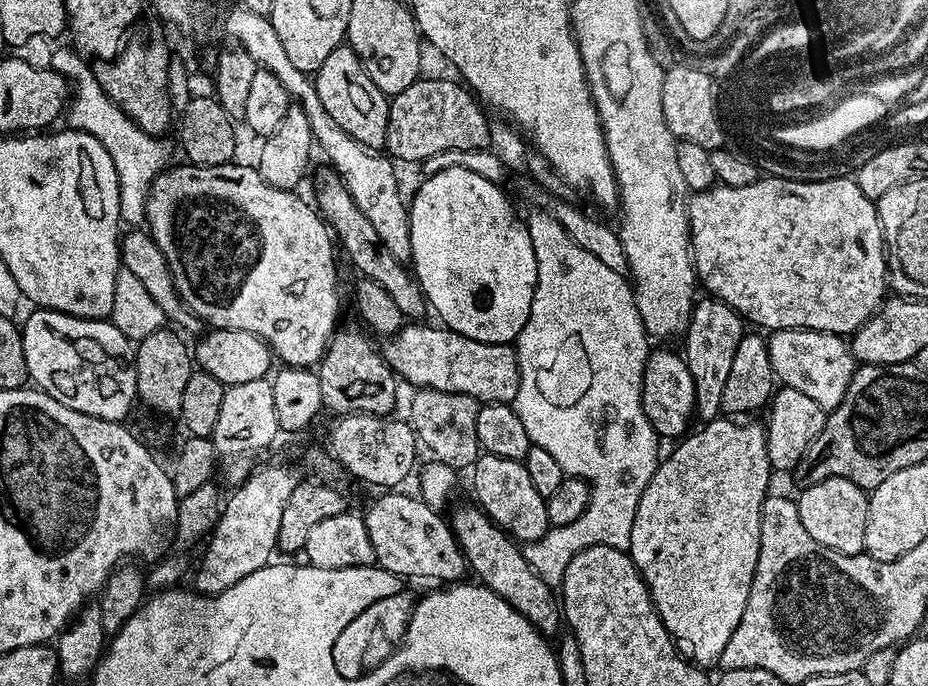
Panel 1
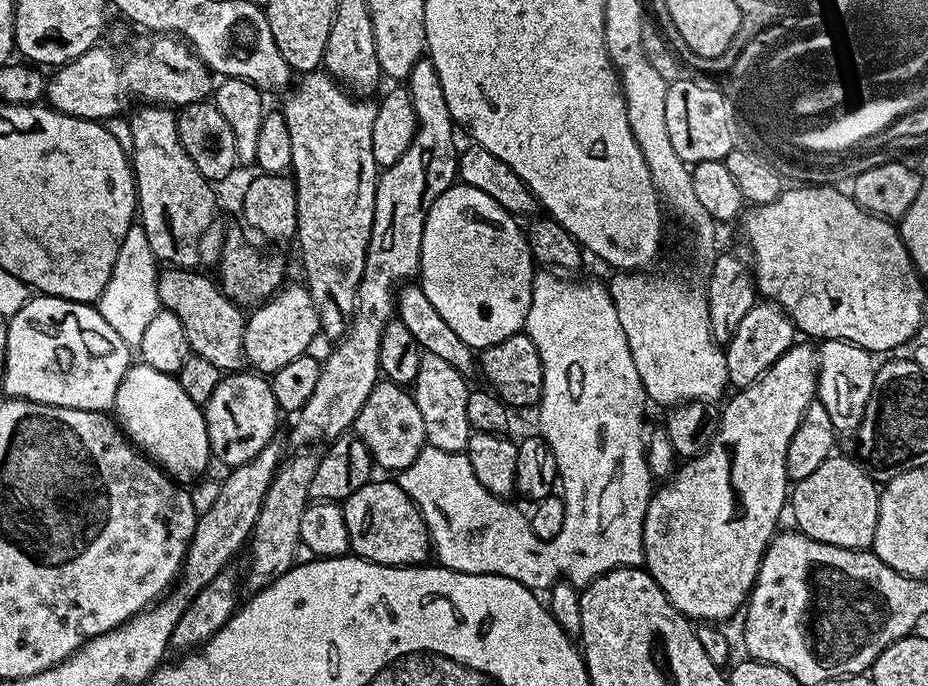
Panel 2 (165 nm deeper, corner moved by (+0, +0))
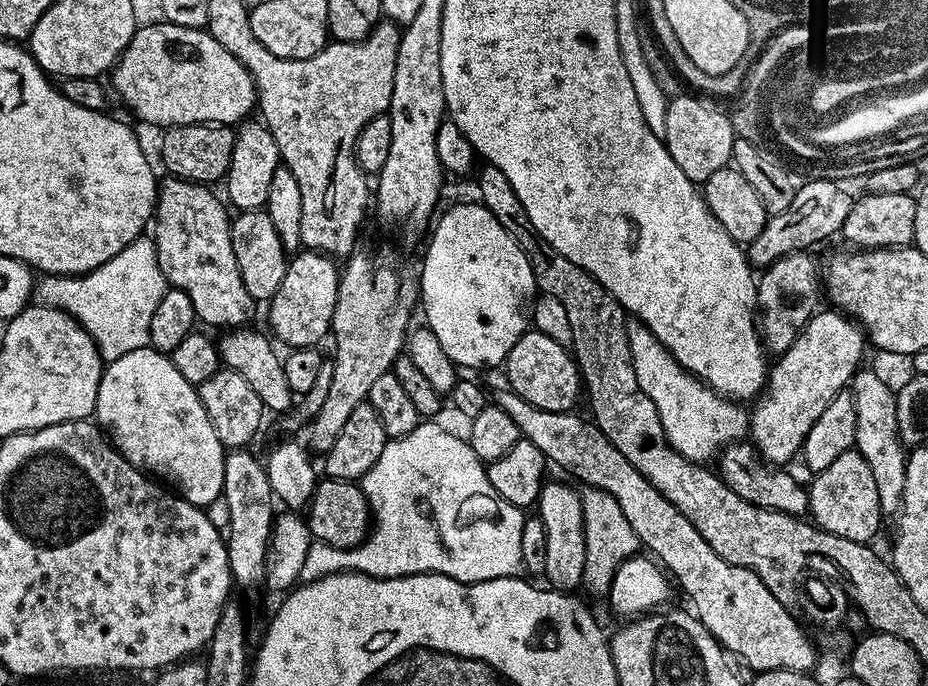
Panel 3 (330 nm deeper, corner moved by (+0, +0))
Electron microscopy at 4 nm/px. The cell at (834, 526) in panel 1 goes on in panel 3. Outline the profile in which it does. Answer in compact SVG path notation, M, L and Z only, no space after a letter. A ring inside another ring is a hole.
M858 451L842 454L826 470L815 473L813 484L808 488L808 512L811 519L819 528L830 534L838 534L838 538L850 538L850 542L872 544L875 541L876 531L880 528L882 513L878 506L878 486L874 482L874 473L870 466L866 466L866 458Z

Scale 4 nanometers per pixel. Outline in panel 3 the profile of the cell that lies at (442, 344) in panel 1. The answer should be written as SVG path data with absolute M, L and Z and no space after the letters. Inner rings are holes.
M529 330L514 342L506 361L508 368L507 387L517 392L530 406L538 406L542 410L570 412L577 406L576 399L582 396L582 381L576 361L565 345L558 343L546 334Z

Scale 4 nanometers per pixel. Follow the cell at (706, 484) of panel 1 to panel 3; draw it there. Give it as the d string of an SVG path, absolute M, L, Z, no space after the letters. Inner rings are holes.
M839 310L824 311L817 311L816 315L809 318L808 325L801 330L798 338L794 338L794 346L790 346L790 350L779 356L773 368L771 365L766 383L755 401L756 409L751 409L750 412L751 443L755 451L773 466L787 465L787 460L792 460L795 456L797 459L798 453L803 449L806 434L810 434L810 426L818 422L822 410L830 406L833 398L851 385L852 377L861 367L860 359L864 356L864 344L866 348L863 328L852 317L844 315Z

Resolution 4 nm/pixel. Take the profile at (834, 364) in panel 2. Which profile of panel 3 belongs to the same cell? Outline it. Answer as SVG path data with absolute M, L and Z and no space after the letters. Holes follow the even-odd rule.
M857 371L852 377L850 391L856 401L855 451L866 458L866 466L874 473L878 486L878 506L885 517L899 513L902 490L906 490L906 466L908 458L905 445L900 443L898 418L896 417L896 392L876 372Z

